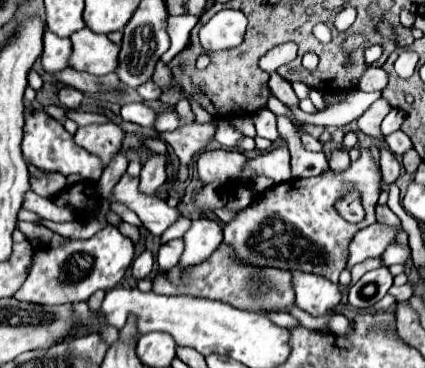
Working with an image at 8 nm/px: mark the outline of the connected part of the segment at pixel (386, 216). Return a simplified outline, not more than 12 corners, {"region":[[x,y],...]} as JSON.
{"region":[[377,205],[377,221],[400,225],[398,215],[388,205]]}

